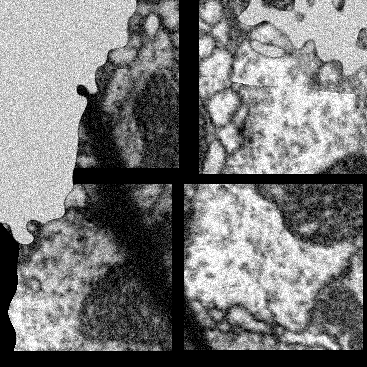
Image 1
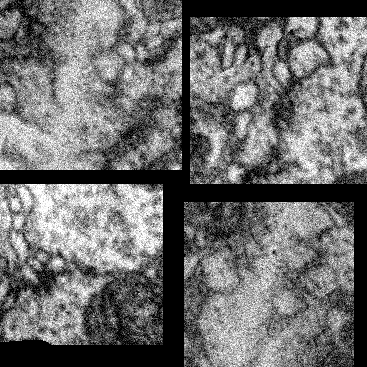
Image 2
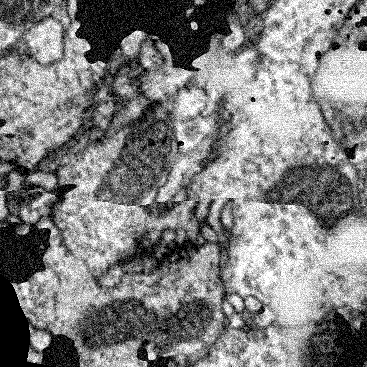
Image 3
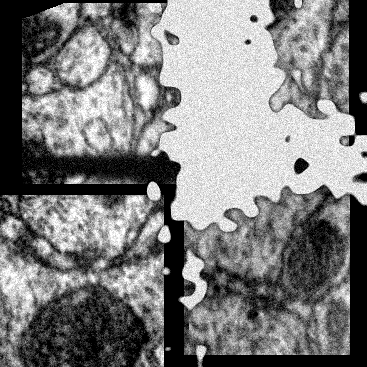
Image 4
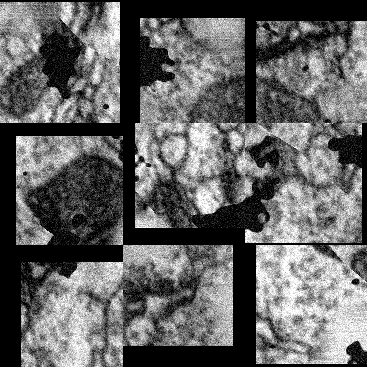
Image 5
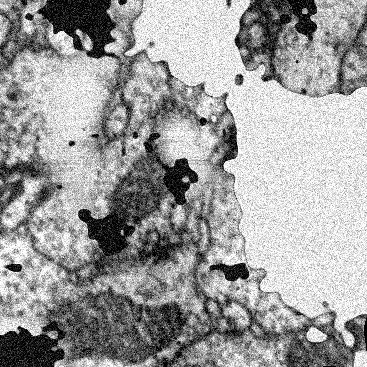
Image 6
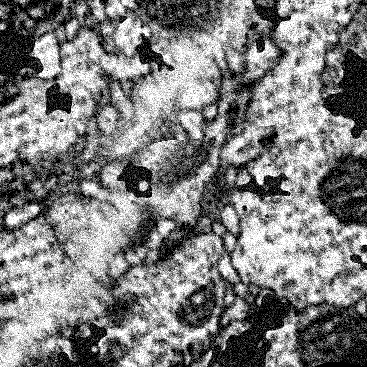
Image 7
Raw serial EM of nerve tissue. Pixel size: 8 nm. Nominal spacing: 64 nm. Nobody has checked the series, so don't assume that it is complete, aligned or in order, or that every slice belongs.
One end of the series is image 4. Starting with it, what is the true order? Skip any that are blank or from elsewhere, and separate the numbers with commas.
4, 1, 5, 6, 3, 7, 2

